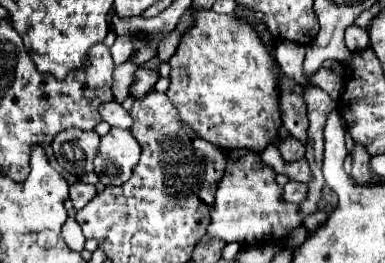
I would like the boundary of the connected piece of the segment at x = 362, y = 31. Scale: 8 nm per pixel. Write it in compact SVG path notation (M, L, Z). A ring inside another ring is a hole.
M350 25L346 29L346 33L344 33L344 41L346 41L346 47L350 51L358 51L358 49L368 47L368 31L366 31L366 27Z

